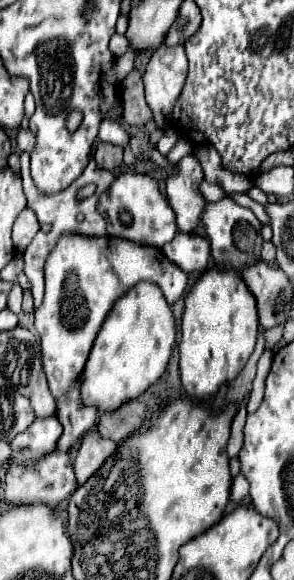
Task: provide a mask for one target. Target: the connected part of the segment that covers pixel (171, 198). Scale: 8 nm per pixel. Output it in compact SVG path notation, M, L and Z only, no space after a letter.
M192 154L182 158L178 166L180 172L176 176L170 176L166 182L166 198L176 212L178 230L192 232L200 224L202 204L206 202L198 188L204 174L200 162Z

